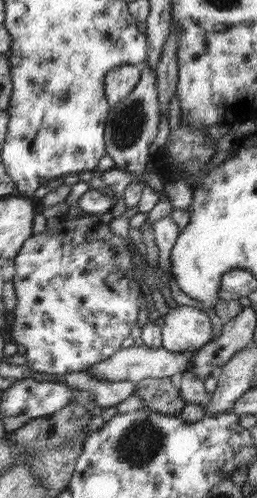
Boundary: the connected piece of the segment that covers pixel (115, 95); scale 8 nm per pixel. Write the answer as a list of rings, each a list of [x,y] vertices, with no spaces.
[[[146,62],[138,65],[126,64],[115,67],[108,73],[105,77],[105,96],[110,106],[116,106],[133,92],[140,82],[141,71],[146,66]]]

